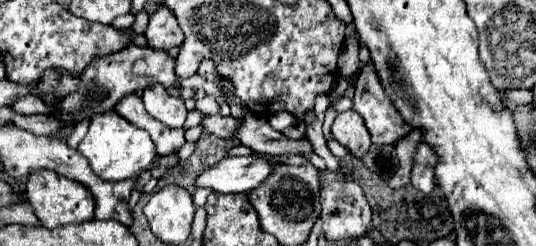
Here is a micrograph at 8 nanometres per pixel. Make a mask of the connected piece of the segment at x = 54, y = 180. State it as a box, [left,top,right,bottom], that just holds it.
[26,170,94,228]

